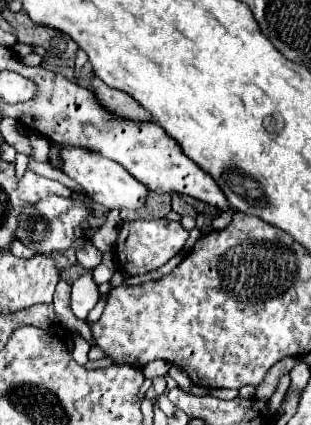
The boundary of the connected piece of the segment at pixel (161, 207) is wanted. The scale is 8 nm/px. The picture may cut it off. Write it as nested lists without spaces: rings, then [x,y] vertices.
[[[151,193],[151,199],[147,199],[147,207],[143,211],[121,211],[123,221],[135,221],[135,219],[161,219],[171,211],[171,195],[159,195]]]

